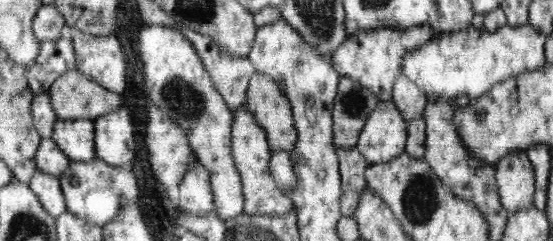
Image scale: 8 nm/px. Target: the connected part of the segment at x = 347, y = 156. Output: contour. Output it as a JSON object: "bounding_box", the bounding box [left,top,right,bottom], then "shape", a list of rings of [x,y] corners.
{"bounding_box":[337,146,369,216],"shape":[[[337,146],[342,194],[340,209],[343,216],[354,216],[362,194],[366,189],[365,170],[369,162],[356,146]]]}

